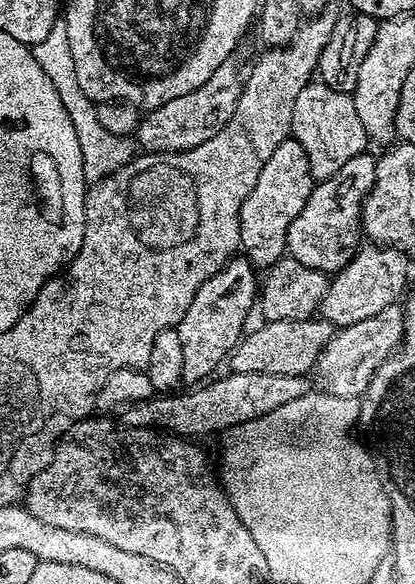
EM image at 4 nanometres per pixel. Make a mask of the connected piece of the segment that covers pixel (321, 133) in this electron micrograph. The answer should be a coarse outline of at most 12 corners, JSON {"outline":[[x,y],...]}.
{"outline":[[311,80],[292,108],[293,138],[321,180],[368,139],[353,97]]}

